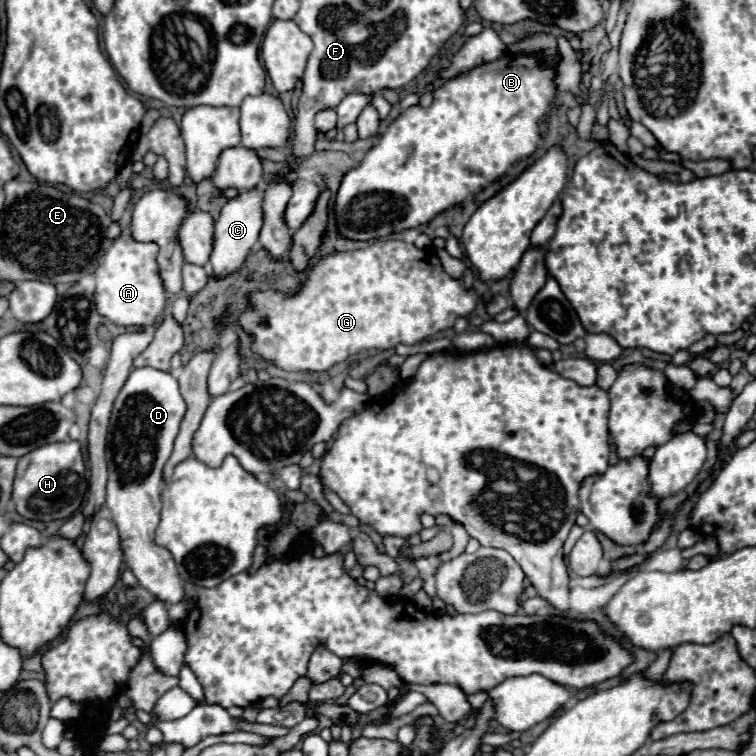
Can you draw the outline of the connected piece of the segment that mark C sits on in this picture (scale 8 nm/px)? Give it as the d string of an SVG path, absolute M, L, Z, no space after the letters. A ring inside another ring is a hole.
M260 188L242 190L242 192L238 192L234 198L230 198L230 200L222 206L220 218L216 220L214 250L212 250L212 256L210 256L210 262L212 262L212 268L214 268L212 274L230 274L232 270L240 268L240 262L244 262L244 258L248 256L248 250L252 250L252 246L258 242L258 234L260 234L262 222L264 222L264 218L262 218L262 190L260 190Z

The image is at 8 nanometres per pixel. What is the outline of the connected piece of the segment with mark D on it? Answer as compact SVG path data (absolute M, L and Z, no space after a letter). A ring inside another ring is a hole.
M134 368L116 396L106 442L106 506L110 508L112 520L120 530L126 566L134 572L142 588L150 590L166 604L176 604L184 598L184 580L176 572L172 554L154 542L154 530L160 522L162 508L162 468L172 454L184 410L186 406L180 396L178 382L168 372Z

